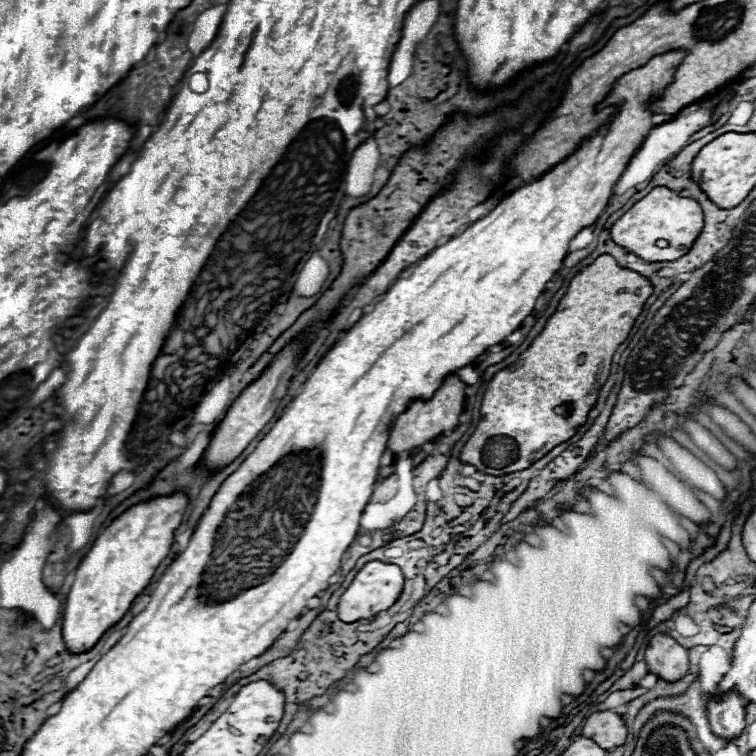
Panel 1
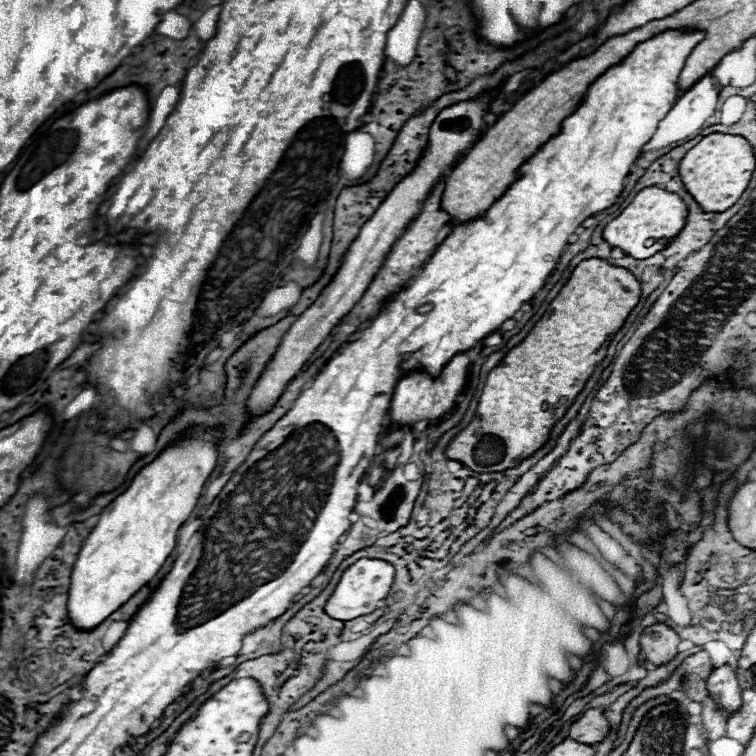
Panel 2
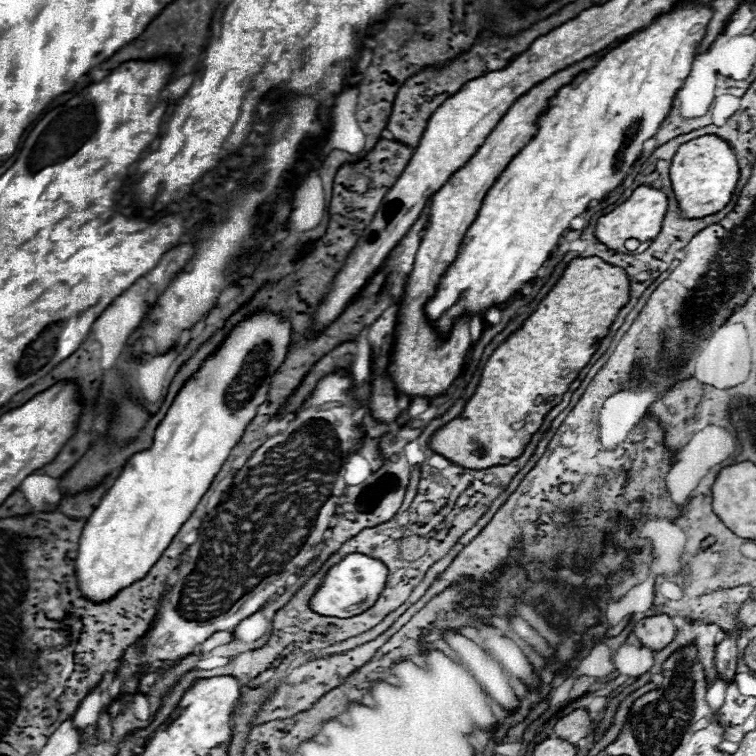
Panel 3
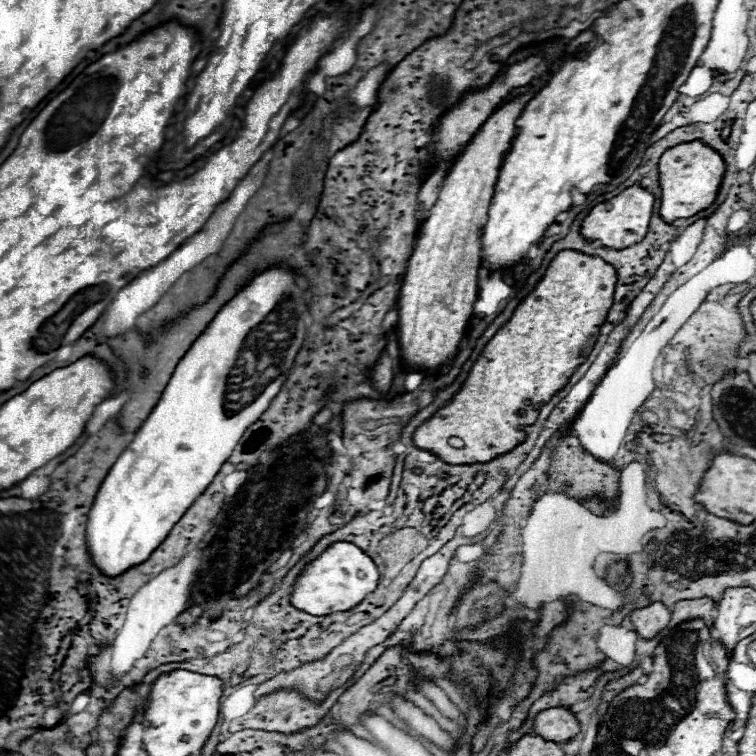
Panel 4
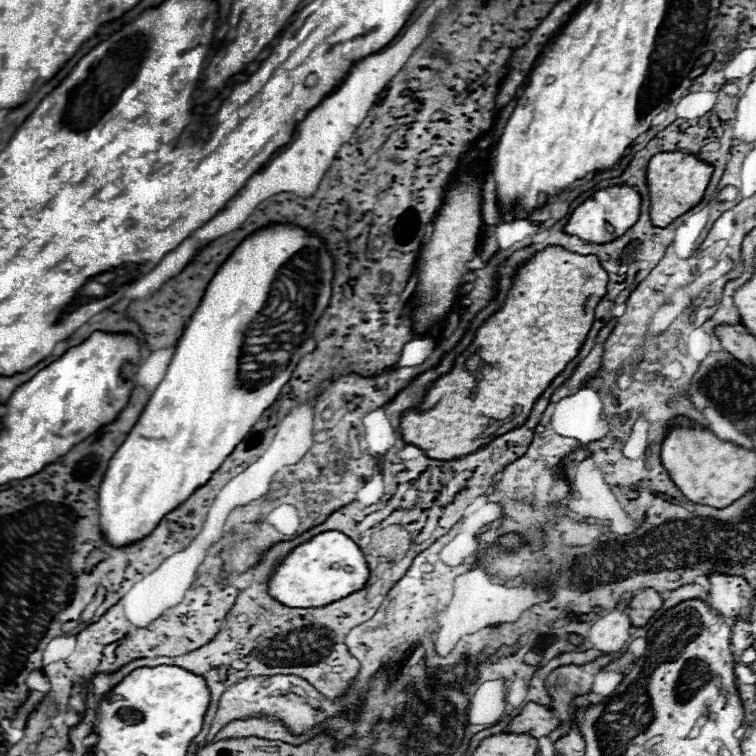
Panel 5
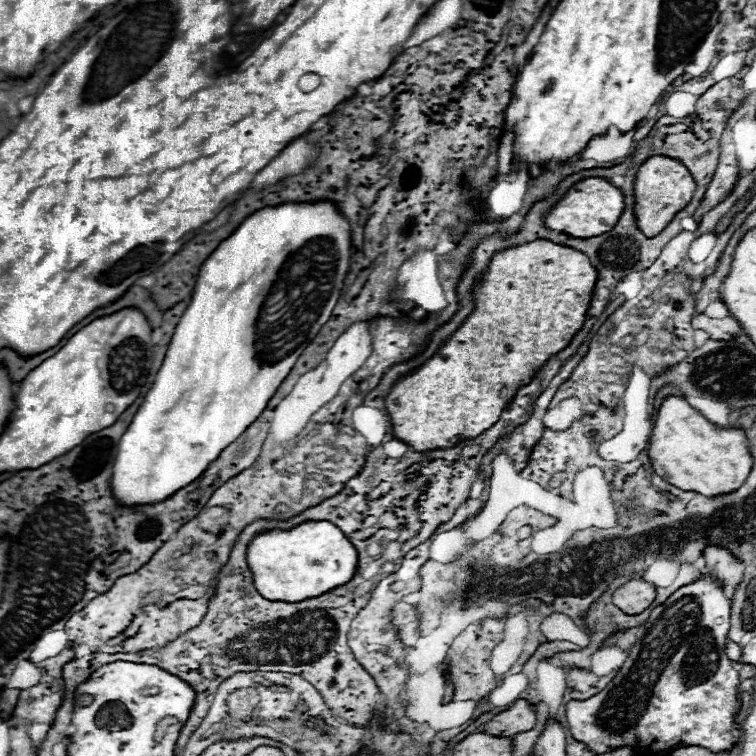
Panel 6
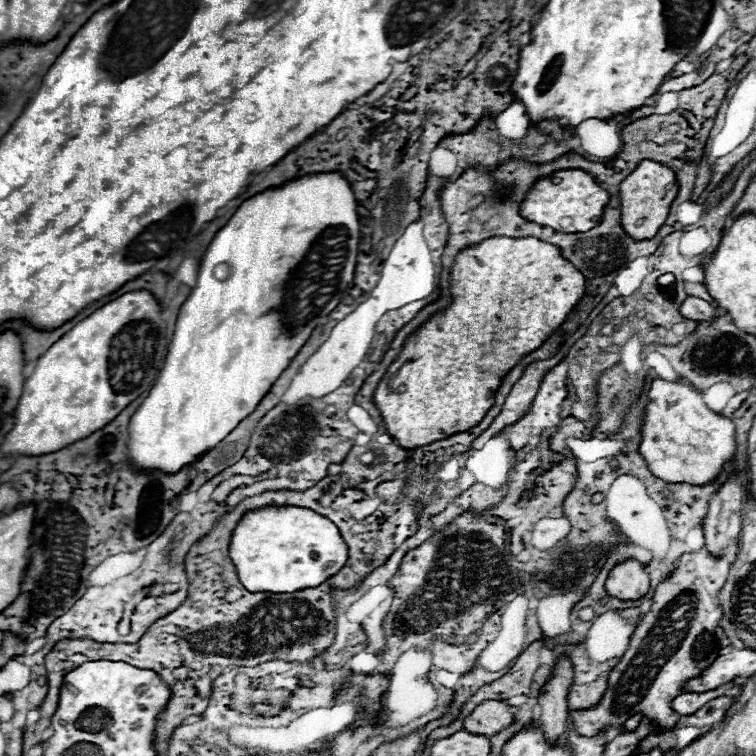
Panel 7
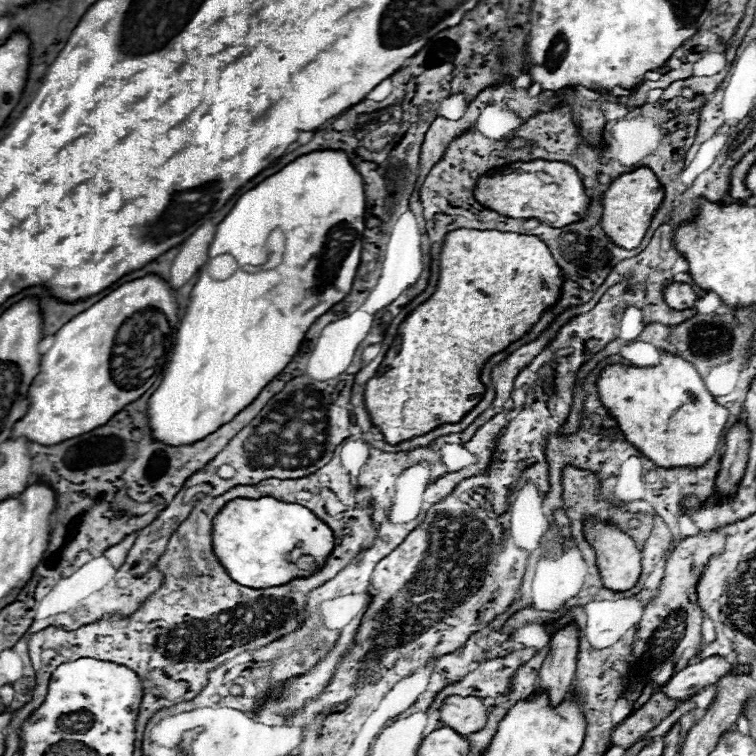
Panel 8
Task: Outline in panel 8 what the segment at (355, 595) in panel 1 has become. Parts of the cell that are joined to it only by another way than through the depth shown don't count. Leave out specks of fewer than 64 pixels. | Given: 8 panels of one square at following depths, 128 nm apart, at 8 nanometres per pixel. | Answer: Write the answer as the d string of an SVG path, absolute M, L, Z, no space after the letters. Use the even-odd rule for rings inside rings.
M272 496L254 498L234 498L212 520L212 550L218 562L226 568L230 578L242 586L250 588L270 588L290 582L298 576L312 574L334 548L334 534L320 518L316 518L308 508L292 502L282 502Z

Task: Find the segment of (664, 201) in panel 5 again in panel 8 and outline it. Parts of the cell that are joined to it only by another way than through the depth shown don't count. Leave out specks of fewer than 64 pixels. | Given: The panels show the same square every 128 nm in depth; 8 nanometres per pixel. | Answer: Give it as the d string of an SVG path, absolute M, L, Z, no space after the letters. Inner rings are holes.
M638 168L634 172L620 174L620 178L616 178L612 186L608 186L608 190L602 194L604 214L600 218L600 228L604 230L604 234L608 234L608 238L616 246L624 250L632 250L642 242L646 228L652 220L652 214L660 206L662 198L664 198L664 190L650 168Z

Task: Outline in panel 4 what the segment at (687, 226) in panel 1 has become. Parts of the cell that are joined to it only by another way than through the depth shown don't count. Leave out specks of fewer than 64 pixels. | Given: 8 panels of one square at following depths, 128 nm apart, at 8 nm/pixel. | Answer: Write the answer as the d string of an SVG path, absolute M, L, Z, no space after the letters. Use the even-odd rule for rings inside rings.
M630 186L622 194L614 196L612 200L596 204L586 214L586 218L582 220L580 234L584 238L600 240L608 248L632 246L632 244L640 242L644 238L644 234L648 232L648 222L650 222L650 216L652 216L652 206L654 206L654 196L648 190L644 190L642 186Z

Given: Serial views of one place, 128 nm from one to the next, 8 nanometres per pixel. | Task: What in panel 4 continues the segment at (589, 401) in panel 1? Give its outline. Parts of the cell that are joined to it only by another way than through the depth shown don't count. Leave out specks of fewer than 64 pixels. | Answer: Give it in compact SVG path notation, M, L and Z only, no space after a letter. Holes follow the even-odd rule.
M574 250L558 252L548 264L544 278L540 278L534 290L520 300L506 326L502 326L484 346L458 394L454 394L446 406L442 406L432 418L416 428L412 442L448 464L488 462L524 442L524 426L532 426L536 422L538 408L568 382L576 366L580 366L594 348L598 330L606 320L606 314L614 300L614 286L616 270L602 258L586 256ZM450 438L460 438L464 442L464 448L450 446Z

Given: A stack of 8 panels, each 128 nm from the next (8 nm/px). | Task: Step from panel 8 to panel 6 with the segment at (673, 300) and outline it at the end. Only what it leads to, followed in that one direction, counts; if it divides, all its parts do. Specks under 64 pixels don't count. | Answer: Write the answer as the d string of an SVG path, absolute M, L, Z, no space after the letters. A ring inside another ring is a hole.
M698 312L692 316L692 328L708 332L714 340L730 340L736 332L742 332L740 324L732 316L708 318L706 314L698 314Z

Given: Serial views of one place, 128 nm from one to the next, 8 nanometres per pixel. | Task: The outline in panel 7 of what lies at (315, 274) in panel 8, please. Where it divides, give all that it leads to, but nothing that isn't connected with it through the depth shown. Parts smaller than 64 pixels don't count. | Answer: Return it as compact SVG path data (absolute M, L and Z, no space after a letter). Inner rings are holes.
M342 172L306 174L306 176L300 176L296 180L284 182L284 186L268 188L268 190L244 200L238 206L238 210L234 212L234 216L226 222L226 226L220 228L216 232L216 236L212 238L212 242L208 244L208 248L204 252L204 258L202 258L198 282L196 282L190 296L186 298L186 302L180 308L174 338L170 342L164 368L160 370L160 374L156 378L156 384L152 386L150 394L138 406L136 414L130 420L128 448L130 448L130 458L134 460L134 464L138 468L160 468L164 472L176 472L184 464L190 464L190 462L198 460L200 454L208 452L222 438L226 438L240 424L240 420L244 420L258 406L258 402L264 398L264 394L272 388L272 384L280 378L280 374L290 366L292 358L306 344L312 330L316 326L320 326L324 322L324 318L338 306L338 302L342 300L344 290L348 288L348 284L354 278L354 268L356 268L356 258L358 258L358 244L360 244L360 220L358 220L358 212L356 212L356 198L354 198L354 190L352 190L350 182L342 176ZM218 262L228 262L232 266L232 276L228 280L216 280L212 276L212 268Z

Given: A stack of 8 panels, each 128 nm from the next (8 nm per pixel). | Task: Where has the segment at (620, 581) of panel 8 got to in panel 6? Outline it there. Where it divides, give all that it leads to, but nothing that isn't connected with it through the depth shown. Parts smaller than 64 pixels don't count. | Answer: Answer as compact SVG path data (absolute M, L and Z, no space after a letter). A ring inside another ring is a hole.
M634 578L614 590L612 602L626 614L638 614L652 604L654 596L656 596L654 584L642 578Z

